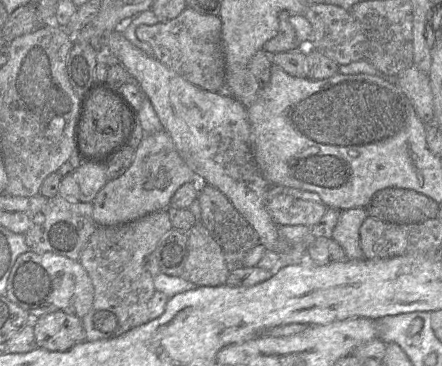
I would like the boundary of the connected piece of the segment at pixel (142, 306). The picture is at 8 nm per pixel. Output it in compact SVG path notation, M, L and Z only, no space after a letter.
M166 210L153 212L137 220L115 226L96 225L78 259L94 286L92 307L81 319L85 330L85 341L119 337L150 321L148 302L155 292L155 287L153 276L145 270L143 262L171 229L172 224Z

